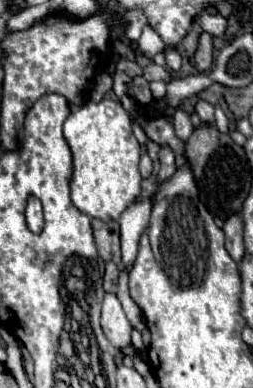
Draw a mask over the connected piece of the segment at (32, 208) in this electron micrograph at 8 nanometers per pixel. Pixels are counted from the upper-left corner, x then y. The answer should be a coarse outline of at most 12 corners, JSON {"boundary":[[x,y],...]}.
{"boundary":[[31,196],[25,209],[26,224],[34,234],[44,228],[42,204]]}

